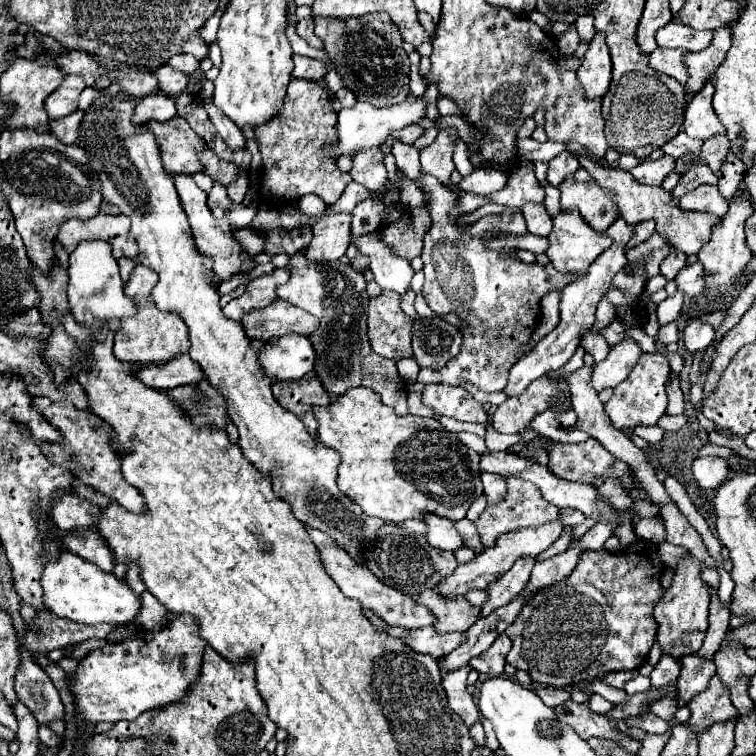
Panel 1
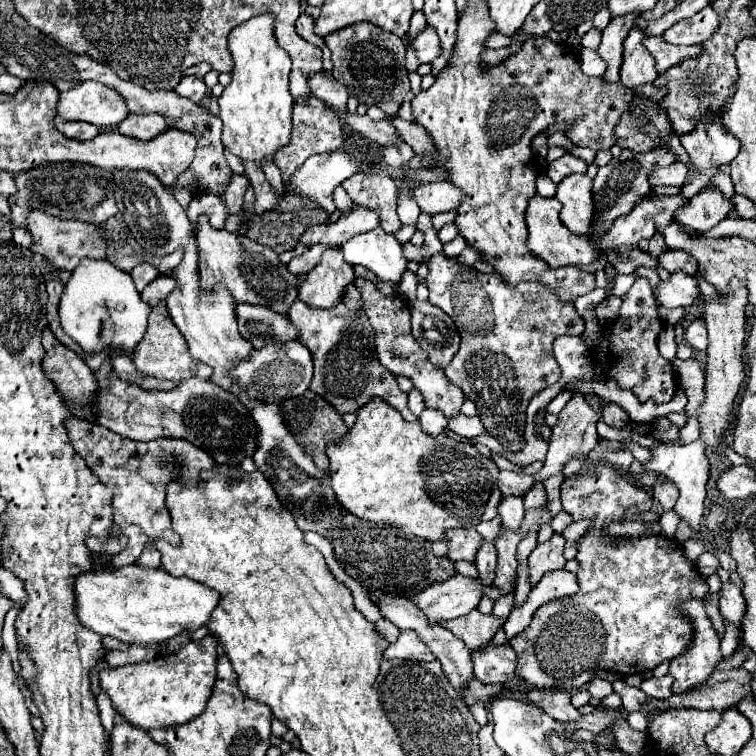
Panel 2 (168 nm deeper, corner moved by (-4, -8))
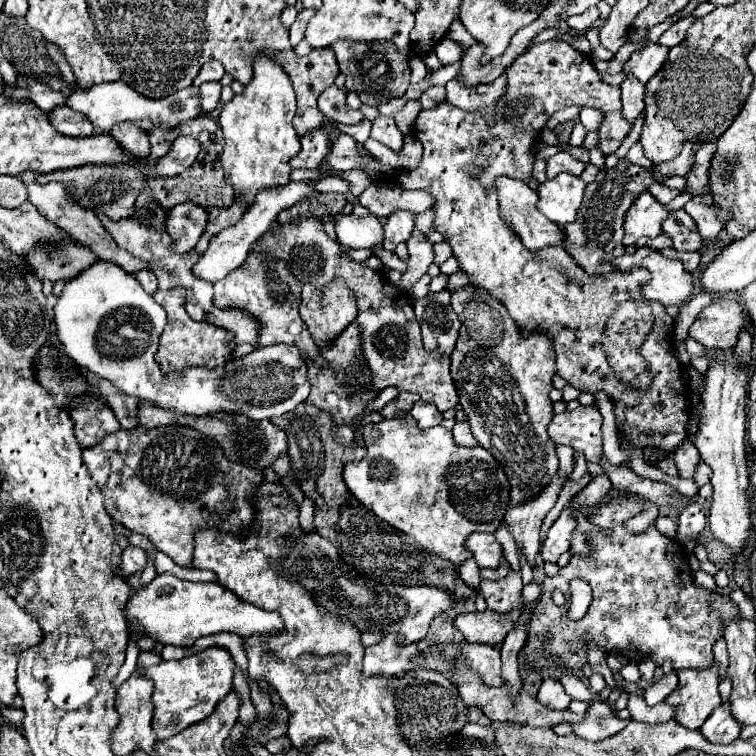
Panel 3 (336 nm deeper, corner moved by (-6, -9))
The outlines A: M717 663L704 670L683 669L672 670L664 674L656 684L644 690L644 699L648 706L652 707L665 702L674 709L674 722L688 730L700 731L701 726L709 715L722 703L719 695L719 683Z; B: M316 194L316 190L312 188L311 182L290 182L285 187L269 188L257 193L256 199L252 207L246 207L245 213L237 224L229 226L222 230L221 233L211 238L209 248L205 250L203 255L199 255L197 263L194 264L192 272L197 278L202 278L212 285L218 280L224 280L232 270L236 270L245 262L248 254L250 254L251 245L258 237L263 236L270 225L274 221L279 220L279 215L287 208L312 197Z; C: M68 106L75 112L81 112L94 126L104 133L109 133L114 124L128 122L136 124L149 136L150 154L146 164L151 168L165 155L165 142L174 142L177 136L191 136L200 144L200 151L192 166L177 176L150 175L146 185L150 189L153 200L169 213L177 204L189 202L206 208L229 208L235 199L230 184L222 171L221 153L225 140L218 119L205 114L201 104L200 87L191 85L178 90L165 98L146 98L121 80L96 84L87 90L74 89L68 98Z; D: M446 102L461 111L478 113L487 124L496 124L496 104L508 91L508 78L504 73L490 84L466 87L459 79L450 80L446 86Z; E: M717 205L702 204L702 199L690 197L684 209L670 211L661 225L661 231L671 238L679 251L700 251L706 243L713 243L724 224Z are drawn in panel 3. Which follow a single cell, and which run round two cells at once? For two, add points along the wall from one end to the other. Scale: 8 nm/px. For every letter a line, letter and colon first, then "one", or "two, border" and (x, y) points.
A: two, border (677, 671), (677, 685), (664, 701)
B: one
C: two, border (204, 114), (171, 128), (156, 126), (147, 134)
D: one
E: two, border (684, 208), (684, 211), (693, 220), (697, 233), (705, 243)

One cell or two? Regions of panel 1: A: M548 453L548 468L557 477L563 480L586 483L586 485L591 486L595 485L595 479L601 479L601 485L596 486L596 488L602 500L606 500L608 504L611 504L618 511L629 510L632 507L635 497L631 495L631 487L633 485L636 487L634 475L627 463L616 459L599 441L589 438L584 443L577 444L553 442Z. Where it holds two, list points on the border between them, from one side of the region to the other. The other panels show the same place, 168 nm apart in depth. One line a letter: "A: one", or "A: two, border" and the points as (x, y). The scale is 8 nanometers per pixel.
A: two, border (602, 481), (609, 477), (616, 478), (630, 494)

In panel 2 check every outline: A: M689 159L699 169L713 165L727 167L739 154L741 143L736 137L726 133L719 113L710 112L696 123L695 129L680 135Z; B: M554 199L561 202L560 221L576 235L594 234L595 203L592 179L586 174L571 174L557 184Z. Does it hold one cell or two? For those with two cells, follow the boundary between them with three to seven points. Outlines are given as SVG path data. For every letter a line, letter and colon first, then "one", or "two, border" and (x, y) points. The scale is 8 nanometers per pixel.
A: one
B: one

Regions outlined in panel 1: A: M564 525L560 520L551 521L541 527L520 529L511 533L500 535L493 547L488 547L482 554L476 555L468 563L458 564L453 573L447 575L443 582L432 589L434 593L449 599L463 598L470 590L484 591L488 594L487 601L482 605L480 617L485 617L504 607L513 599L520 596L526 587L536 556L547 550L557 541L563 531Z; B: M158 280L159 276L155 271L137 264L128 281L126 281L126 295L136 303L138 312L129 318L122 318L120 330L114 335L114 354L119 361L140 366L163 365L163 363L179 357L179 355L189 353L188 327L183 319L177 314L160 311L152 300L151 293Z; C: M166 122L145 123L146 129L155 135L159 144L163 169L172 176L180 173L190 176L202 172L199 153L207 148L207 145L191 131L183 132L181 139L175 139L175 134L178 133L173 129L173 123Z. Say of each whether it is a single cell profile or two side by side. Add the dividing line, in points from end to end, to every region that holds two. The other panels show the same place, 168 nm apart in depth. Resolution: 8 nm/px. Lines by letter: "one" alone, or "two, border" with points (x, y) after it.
A: two, border (535, 556), (523, 554), (485, 589)
B: one
C: one

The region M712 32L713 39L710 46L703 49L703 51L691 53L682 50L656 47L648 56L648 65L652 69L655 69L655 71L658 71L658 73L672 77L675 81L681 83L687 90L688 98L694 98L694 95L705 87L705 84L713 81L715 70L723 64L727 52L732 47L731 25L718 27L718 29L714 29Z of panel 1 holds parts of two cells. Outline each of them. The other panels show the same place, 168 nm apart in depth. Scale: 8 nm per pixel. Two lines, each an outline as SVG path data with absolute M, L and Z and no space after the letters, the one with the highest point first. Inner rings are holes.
M731 25L718 27L712 32L713 39L709 47L703 51L686 52L683 55L683 64L688 74L684 87L689 99L694 98L705 84L713 81L715 70L723 64L727 52L732 47Z
M656 47L648 56L648 65L662 75L672 77L683 86L687 83L687 69L683 64L683 55L686 51L676 49L662 49Z

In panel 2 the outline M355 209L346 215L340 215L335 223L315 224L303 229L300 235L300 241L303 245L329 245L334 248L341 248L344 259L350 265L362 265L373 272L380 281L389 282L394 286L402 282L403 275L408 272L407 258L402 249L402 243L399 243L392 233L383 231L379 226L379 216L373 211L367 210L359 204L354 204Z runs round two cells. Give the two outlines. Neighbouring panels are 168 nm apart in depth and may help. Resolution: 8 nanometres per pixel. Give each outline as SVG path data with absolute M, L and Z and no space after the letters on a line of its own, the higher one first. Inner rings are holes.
M354 204L355 209L346 215L340 215L335 223L315 224L303 229L300 241L303 245L329 245L340 248L343 243L366 231L371 231L379 226L379 216L359 204Z
M381 226L355 235L341 245L344 259L350 265L362 265L373 272L380 281L394 286L402 282L408 272L407 258L392 233L383 231Z

